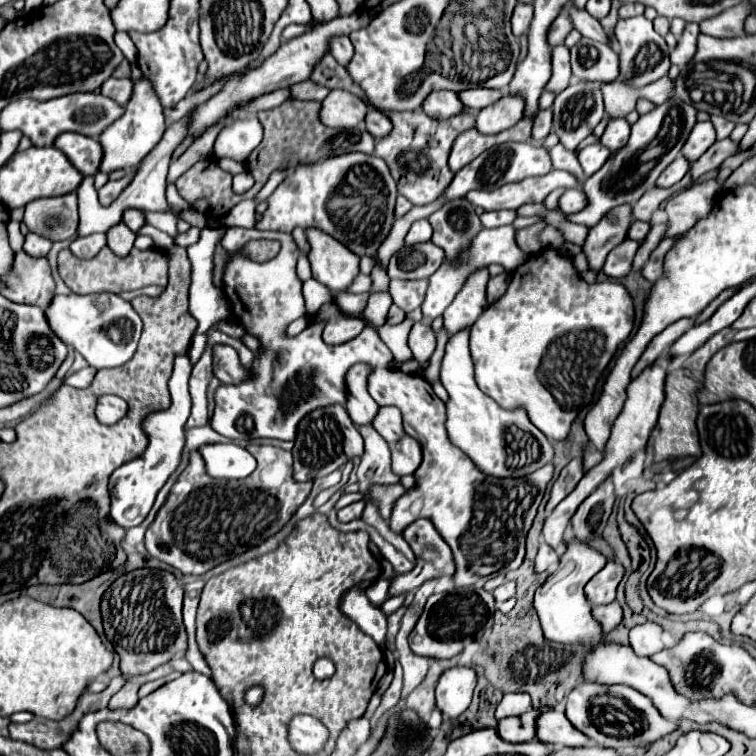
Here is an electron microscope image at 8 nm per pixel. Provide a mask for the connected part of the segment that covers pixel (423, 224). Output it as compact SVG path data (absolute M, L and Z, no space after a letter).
M421 219L421 221L415 221L405 237L405 245L415 245L415 243L423 243L423 241L429 241L431 239L431 225L427 219Z

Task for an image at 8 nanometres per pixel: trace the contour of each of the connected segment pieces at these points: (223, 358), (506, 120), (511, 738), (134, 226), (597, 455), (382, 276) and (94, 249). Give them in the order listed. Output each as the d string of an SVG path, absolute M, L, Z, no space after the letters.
M215 345L213 347L213 373L221 383L239 383L243 379L243 373L247 375L247 369L241 367L237 351L229 345Z
M505 93L503 99L497 99L489 107L483 107L477 115L477 129L491 135L499 133L505 127L513 127L521 117L525 109L525 99L521 95Z
M537 709L527 711L527 715L521 715L521 719L503 719L497 723L497 733L507 743L527 743L535 739L535 715L539 715Z
M125 209L125 211L123 211L123 223L125 223L133 233L137 233L137 231L145 225L145 217L143 217L143 213L141 213L139 209Z
M583 451L583 471L589 471L593 469L599 461L603 459L603 453L601 451Z
M373 267L371 281L373 281L371 293L385 293L385 291L389 291L389 277L387 277L387 273L381 267Z
M93 233L93 235L87 235L87 237L77 237L73 243L71 243L71 251L75 257L79 259L91 259L95 257L101 249L105 247L105 233Z

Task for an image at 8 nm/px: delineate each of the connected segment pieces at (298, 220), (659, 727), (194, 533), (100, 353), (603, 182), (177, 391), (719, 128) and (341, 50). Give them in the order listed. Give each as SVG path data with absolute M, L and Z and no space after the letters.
M365 153L339 155L335 159L325 159L323 163L313 163L311 167L297 167L291 175L283 179L283 183L273 191L267 199L269 207L255 223L255 229L273 229L291 233L295 227L319 227L327 231L331 237L341 241L355 255L375 257L383 239L389 235L395 221L395 199L397 199L397 183L389 173L389 167L383 159Z
M601 683L577 685L567 695L565 715L567 719L571 719L571 723L575 723L575 727L581 733L585 733L597 745L609 749L625 749L637 747L641 743L653 743L677 729L673 723L659 715L651 699L647 699L645 695L627 685L601 685Z
M255 445L255 459L257 459L257 469L249 477L241 481L227 481L227 479L221 481L221 479L211 479L203 467L203 459L199 451L191 451L189 465L183 469L177 483L171 487L163 507L157 511L153 523L145 531L143 543L149 555L177 567L185 575L203 575L215 565L259 545L269 535L275 535L303 503L303 483L293 479L291 451L283 451L273 445L267 447Z
M91 293L91 295L55 295L51 307L45 311L51 329L67 343L73 345L91 367L119 367L127 363L139 343L141 317L135 313L129 301L115 293Z
M671 97L663 105L653 107L647 115L639 115L637 123L631 129L627 145L617 153L613 153L609 161L583 183L587 207L575 215L569 215L567 219L591 229L613 207L635 205L641 199L641 195L655 185L661 171L681 153L681 147L685 145L693 125L697 123L695 115L697 115L695 105L683 103L677 97Z
M177 355L173 363L173 375L169 381L171 391L171 407L163 411L149 413L143 419L143 431L147 435L147 449L133 461L123 463L117 467L109 479L109 495L111 495L111 519L121 525L123 529L139 525L153 507L157 491L165 485L169 475L177 469L181 451L183 451L183 435L185 435L185 421L191 410L191 399L187 393L187 381L191 375L191 363L187 355Z
M713 115L713 117L711 117L711 123L715 125L717 139L725 139L725 137L729 137L731 131L735 129L735 123L731 123L731 121L727 121L727 119L719 117L719 115Z
M339 37L331 41L331 55L335 57L335 61L339 65L347 65L353 57L353 45L349 41L349 37Z

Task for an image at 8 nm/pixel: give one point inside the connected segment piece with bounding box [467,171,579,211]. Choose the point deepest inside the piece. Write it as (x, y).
(533, 190)

